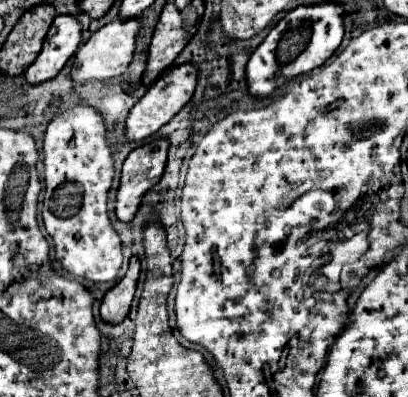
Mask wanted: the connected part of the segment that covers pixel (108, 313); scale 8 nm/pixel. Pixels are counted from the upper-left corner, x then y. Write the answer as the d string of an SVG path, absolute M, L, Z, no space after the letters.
M132 257L126 275L102 299L102 305L100 305L102 321L106 321L110 325L118 325L126 319L134 291L136 291L138 273L140 273L140 261L138 261L138 257Z

